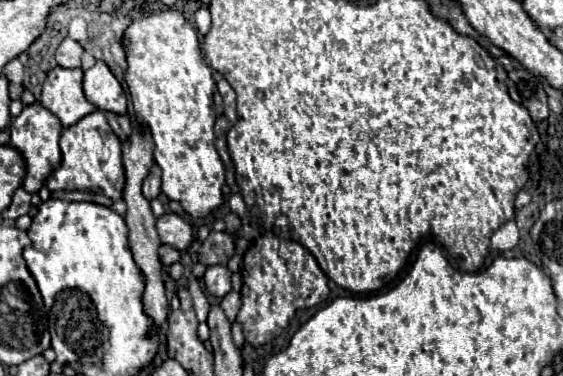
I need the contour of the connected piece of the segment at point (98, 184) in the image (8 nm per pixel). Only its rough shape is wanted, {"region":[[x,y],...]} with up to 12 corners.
{"region":[[102,110],[62,132],[48,190],[120,200],[122,144]]}

